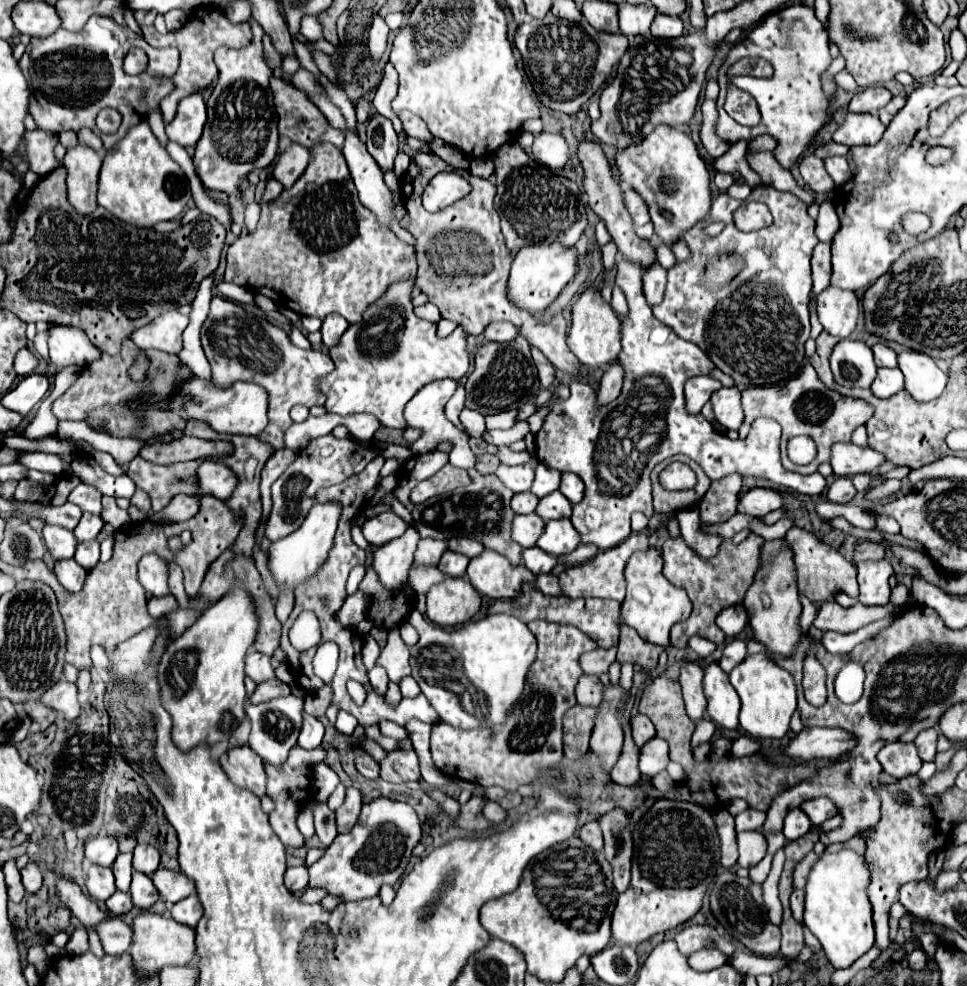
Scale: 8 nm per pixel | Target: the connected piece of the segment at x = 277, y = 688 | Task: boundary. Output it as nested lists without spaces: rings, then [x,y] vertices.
[[[273,678],[273,680],[267,680],[263,684],[257,684],[255,692],[249,696],[249,702],[251,704],[261,704],[261,702],[269,702],[277,696],[287,696],[287,694],[291,694],[289,684],[279,682],[277,678]]]

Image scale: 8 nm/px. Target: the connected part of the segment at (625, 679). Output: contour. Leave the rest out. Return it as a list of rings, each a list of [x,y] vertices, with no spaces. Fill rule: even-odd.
[[[623,664],[619,684],[621,684],[621,688],[627,690],[627,692],[631,690],[631,684],[633,684],[633,664]]]

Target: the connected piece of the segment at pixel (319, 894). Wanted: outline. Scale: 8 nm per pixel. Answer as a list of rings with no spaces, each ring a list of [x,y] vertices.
[[[307,888],[307,890],[299,896],[299,900],[303,900],[305,904],[313,904],[313,902],[325,898],[325,896],[327,896],[327,892],[323,892],[321,888]]]

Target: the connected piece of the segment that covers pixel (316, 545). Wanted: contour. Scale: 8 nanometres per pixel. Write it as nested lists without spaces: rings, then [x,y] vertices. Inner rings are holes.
[[[321,502],[315,504],[303,526],[299,530],[295,530],[293,534],[277,540],[271,544],[269,548],[269,568],[273,572],[273,578],[277,582],[277,586],[287,586],[287,588],[295,588],[297,584],[305,582],[309,576],[313,576],[323,562],[329,556],[329,550],[333,546],[333,536],[339,524],[339,516],[341,516],[341,508],[335,502]]]

